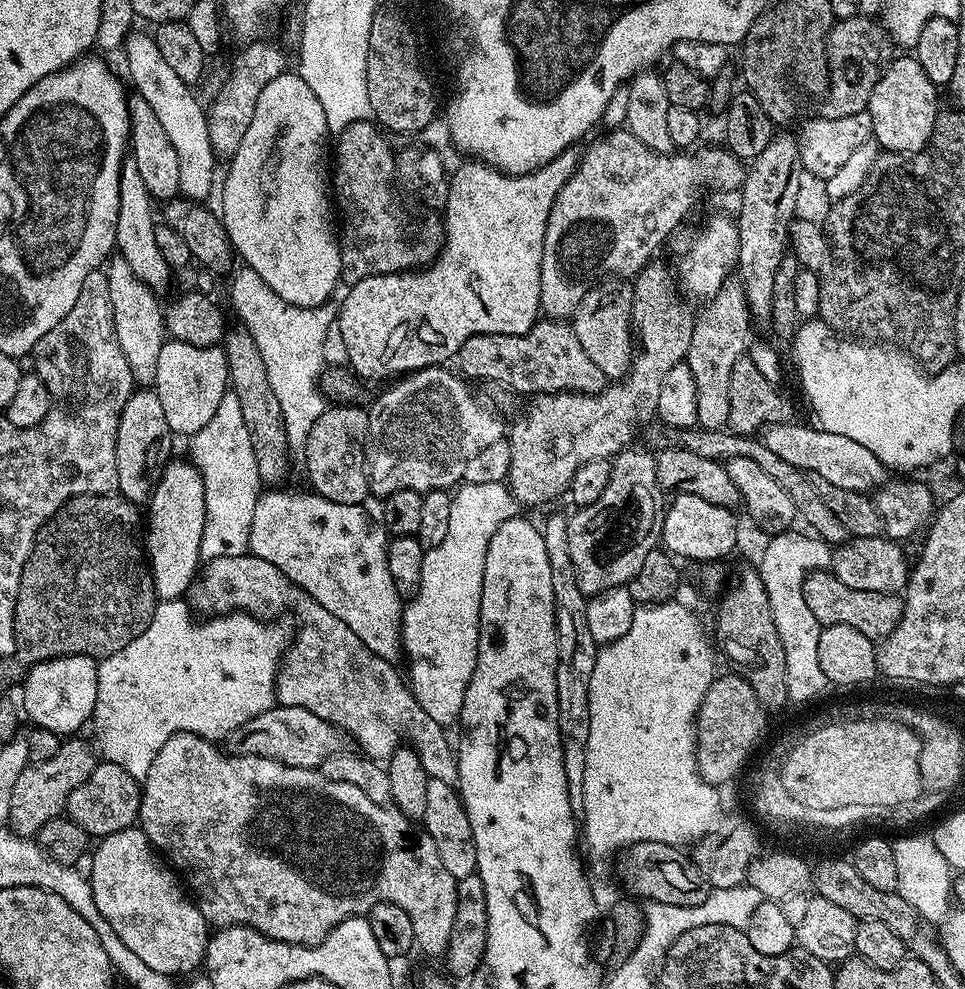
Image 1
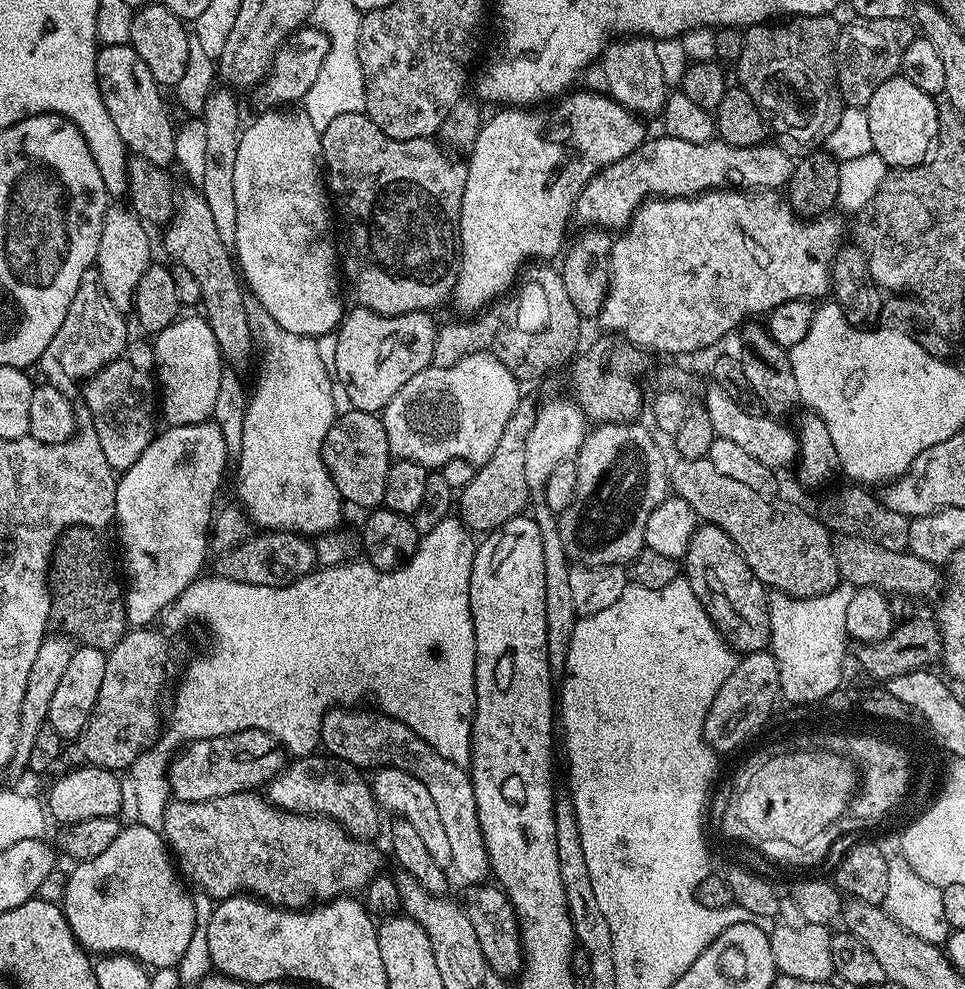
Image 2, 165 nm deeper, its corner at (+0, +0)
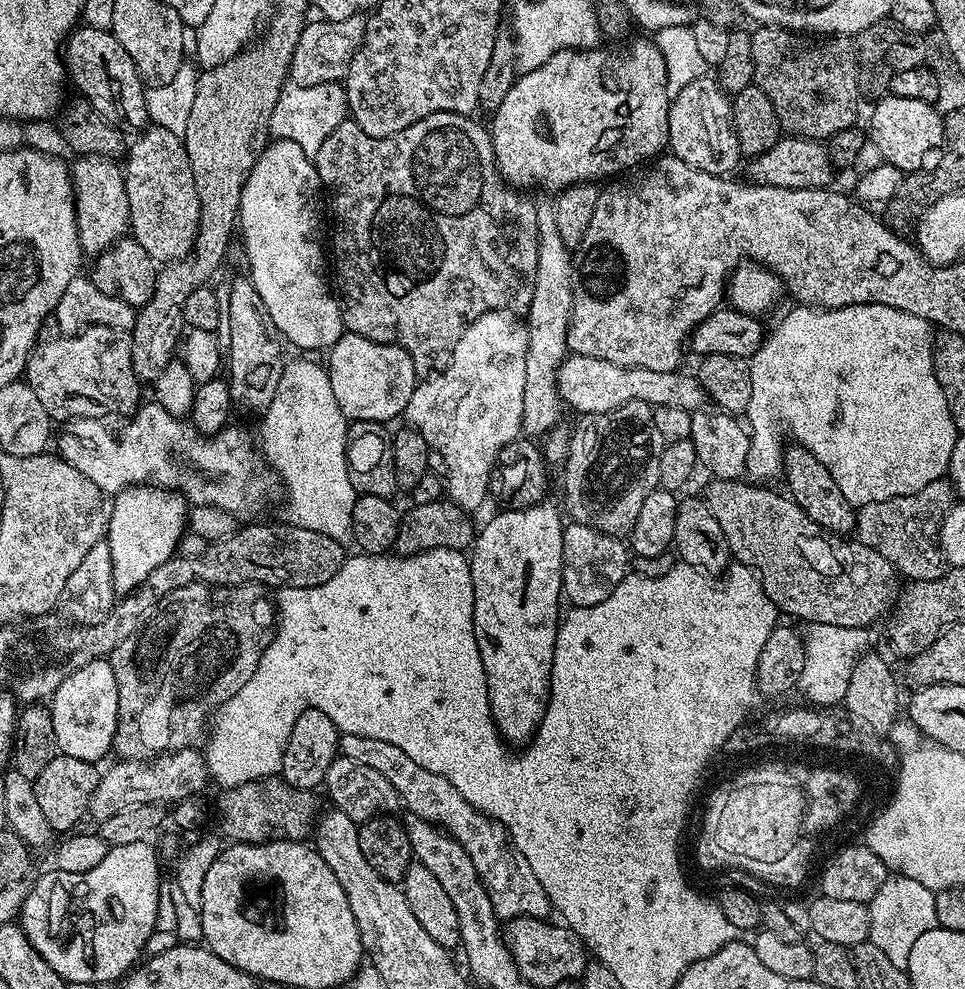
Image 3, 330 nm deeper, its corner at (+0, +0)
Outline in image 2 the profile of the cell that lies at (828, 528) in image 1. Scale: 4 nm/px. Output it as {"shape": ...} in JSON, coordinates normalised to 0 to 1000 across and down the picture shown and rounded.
{"shape":[[[870,540],[865,543],[862,559],[870,577],[872,587],[887,595],[910,595],[917,601],[930,599],[933,603],[962,603],[976,590],[976,578],[971,571],[951,564],[943,557],[927,558],[910,552],[910,548],[886,540]]]}

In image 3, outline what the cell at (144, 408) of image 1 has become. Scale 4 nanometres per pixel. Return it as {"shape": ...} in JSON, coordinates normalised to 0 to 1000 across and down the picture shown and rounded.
{"shape":[[[97,330],[82,338],[63,338],[54,334],[54,337],[48,340],[38,343],[33,357],[29,360],[27,387],[44,405],[48,419],[53,421],[55,426],[66,427],[80,421],[108,423],[111,422],[111,417],[140,418],[147,404],[147,385],[137,369],[137,341],[133,336],[114,330]]]}

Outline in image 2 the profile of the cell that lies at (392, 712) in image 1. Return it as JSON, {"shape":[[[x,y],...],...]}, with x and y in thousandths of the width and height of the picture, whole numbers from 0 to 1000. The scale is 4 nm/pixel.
{"shape":[[[348,714],[343,720],[336,721],[336,729],[332,732],[335,759],[341,764],[368,772],[374,779],[411,777],[429,783],[429,787],[433,787],[433,791],[446,799],[454,814],[454,823],[458,823],[458,836],[462,838],[462,848],[466,850],[467,881],[473,881],[481,889],[482,895],[505,891],[508,886],[506,860],[495,831],[488,784],[478,774],[460,768],[458,762],[454,762],[417,730],[390,718],[369,719],[373,718],[365,714]]]}

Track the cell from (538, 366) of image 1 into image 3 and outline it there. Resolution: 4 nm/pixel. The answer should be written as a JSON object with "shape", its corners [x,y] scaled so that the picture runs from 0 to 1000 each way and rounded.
{"shape":[[[455,113],[429,123],[429,127],[421,127],[421,131],[407,138],[381,138],[379,131],[372,129],[365,120],[359,119],[344,132],[342,140],[338,140],[334,148],[330,148],[325,156],[335,193],[344,197],[344,218],[348,221],[348,236],[342,239],[342,255],[343,258],[344,255],[348,258],[348,283],[352,286],[350,302],[358,333],[375,342],[381,342],[383,346],[410,348],[420,352],[425,358],[427,369],[435,378],[455,373],[458,365],[467,361],[475,342],[479,342],[479,338],[483,338],[486,330],[499,317],[521,314],[543,317],[551,304],[551,288],[555,282],[560,248],[555,232],[558,210],[520,181],[518,173],[514,171],[510,134],[503,126],[501,129],[491,122],[489,117]]]}

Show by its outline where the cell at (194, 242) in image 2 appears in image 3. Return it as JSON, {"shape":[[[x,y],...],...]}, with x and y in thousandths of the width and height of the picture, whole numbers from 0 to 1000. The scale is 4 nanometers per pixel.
{"shape":[[[161,127],[148,130],[138,142],[141,143],[138,146],[136,143],[126,166],[131,200],[135,204],[133,230],[136,242],[141,243],[160,264],[192,262],[203,250],[207,205],[191,143],[175,131]]]}

